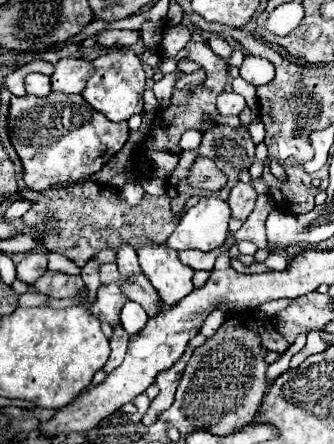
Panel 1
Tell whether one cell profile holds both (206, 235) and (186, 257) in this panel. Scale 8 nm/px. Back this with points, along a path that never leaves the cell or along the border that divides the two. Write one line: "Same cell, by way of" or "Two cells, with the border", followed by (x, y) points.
Two cells, with the border (179, 252), (188, 249), (199, 249), (200, 251), (212, 250), (213, 248), (219, 247), (222, 243), (224, 243), (226, 237), (230, 234)

